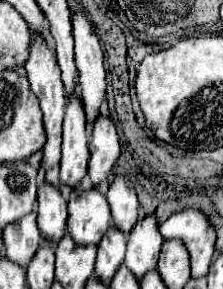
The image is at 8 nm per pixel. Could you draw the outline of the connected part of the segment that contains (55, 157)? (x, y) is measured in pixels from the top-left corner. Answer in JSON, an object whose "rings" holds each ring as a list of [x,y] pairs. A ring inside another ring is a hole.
{"rings":[[[33,35],[33,43],[31,43],[31,57],[27,59],[25,65],[27,73],[29,73],[29,83],[31,83],[31,91],[39,97],[41,103],[41,111],[43,111],[43,125],[45,125],[45,133],[47,133],[47,141],[43,145],[43,159],[41,159],[41,167],[45,171],[49,171],[51,167],[55,167],[59,163],[61,157],[61,125],[63,125],[63,115],[65,115],[65,93],[63,93],[63,83],[61,83],[61,73],[59,73],[59,65],[55,65],[55,51],[49,49],[49,45],[41,39]]]}

